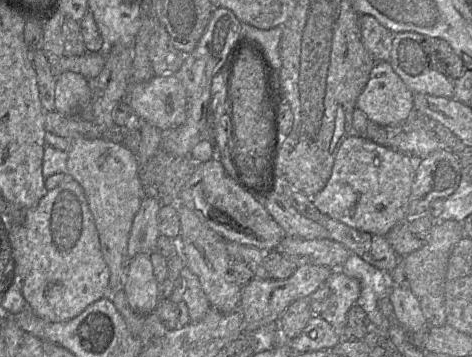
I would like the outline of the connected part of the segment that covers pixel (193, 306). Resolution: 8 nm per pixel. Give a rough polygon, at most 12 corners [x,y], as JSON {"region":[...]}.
{"region":[[185,266],[174,285],[181,288],[190,322],[211,306],[198,277]]}

